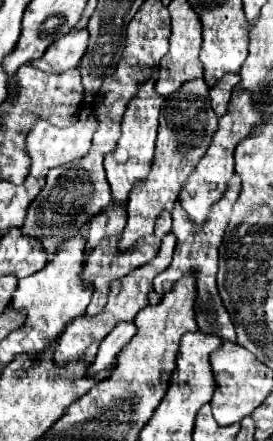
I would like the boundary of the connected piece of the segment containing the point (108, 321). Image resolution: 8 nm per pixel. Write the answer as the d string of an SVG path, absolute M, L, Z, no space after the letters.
M169 232L167 236L163 236L159 254L157 254L151 262L147 262L147 264L139 266L137 270L129 272L127 276L123 276L123 278L111 282L111 290L109 290L107 304L105 304L105 308L103 308L99 314L95 314L95 316L83 314L83 316L77 316L75 320L71 320L71 322L67 324L65 332L61 334L59 342L57 342L55 362L63 366L65 362L71 362L71 360L95 360L101 340L103 340L119 322L123 322L123 320L133 320L133 318L137 316L137 312L147 306L147 294L153 290L153 278L155 278L159 272L163 272L163 270L171 264L173 248L175 248L175 236L173 236L173 232Z

